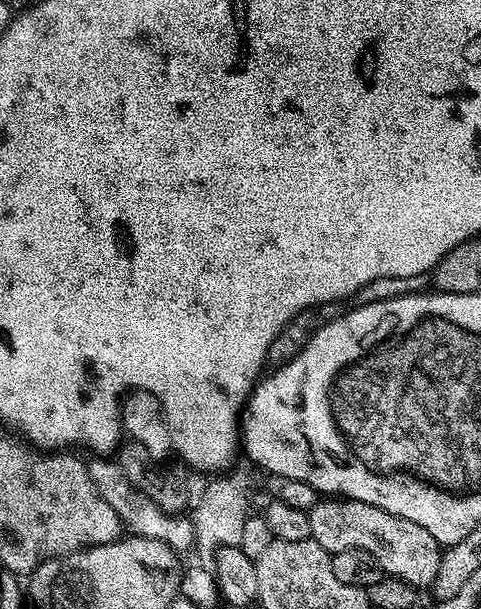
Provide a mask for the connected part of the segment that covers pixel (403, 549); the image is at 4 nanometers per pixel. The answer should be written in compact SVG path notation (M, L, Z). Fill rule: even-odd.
M329 496L324 500L319 500L307 513L309 537L314 538L329 555L347 552L351 548L366 550L371 552L371 556L377 561L382 575L397 578L416 588L432 587L443 550L438 546L435 536L431 536L431 532L427 532L427 528L419 528L419 524L411 524L411 520L403 520L403 516L392 514L383 508L375 508L375 504L363 504L359 500L340 496Z

